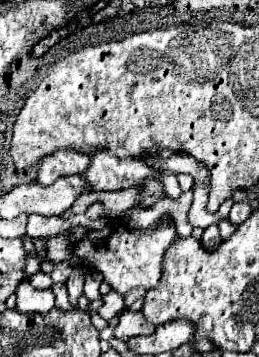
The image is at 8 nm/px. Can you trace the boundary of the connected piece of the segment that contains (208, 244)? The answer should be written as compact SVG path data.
M215 224L205 228L203 238L201 238L201 246L205 246L205 250L215 250L215 248L219 248L221 242L223 242L223 238L219 236L219 228Z

